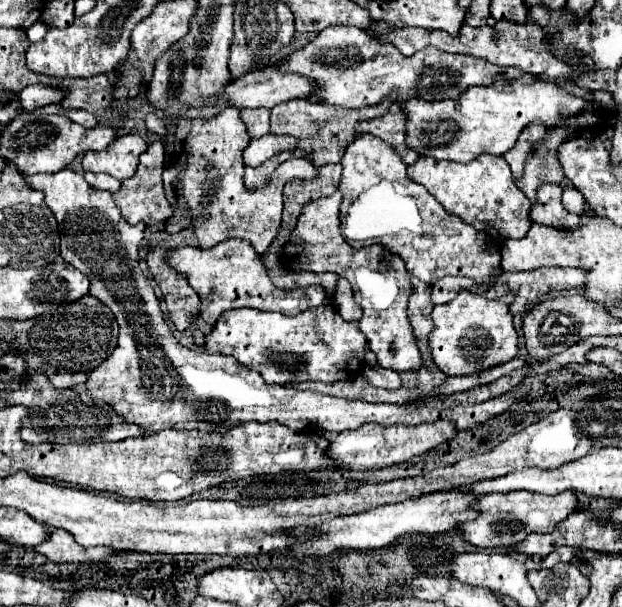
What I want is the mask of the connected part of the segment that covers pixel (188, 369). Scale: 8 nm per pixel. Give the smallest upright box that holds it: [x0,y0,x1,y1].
[25,168,521,436]

